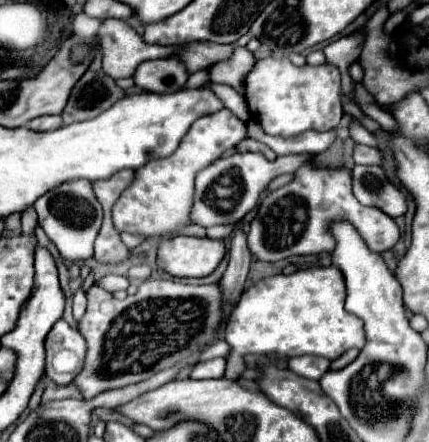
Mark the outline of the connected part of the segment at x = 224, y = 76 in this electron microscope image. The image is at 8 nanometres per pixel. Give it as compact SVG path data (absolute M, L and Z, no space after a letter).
M235 47L229 61L217 63L209 69L211 81L231 85L239 95L243 95L245 93L245 89L243 89L245 75L253 69L253 63L255 63L255 55L251 51L247 51L245 47Z

